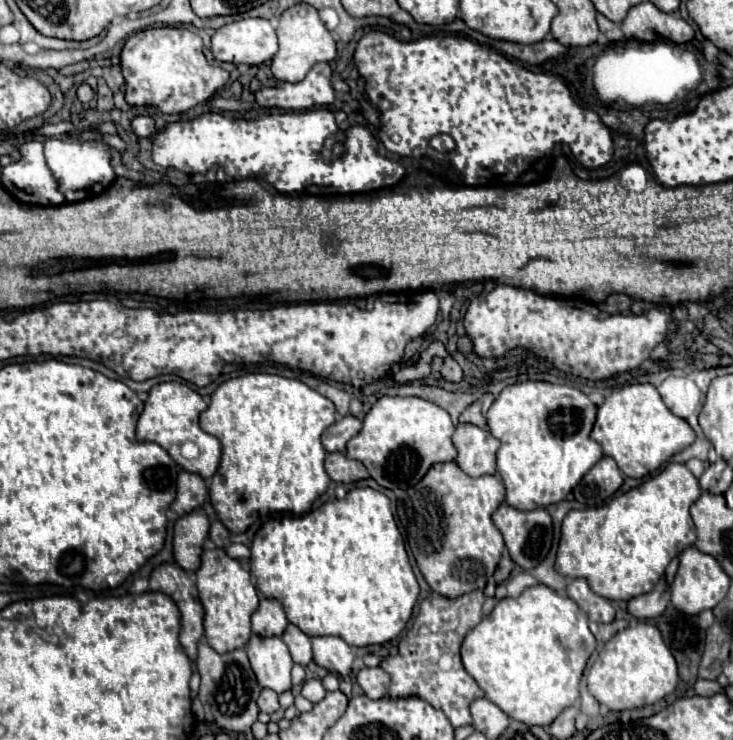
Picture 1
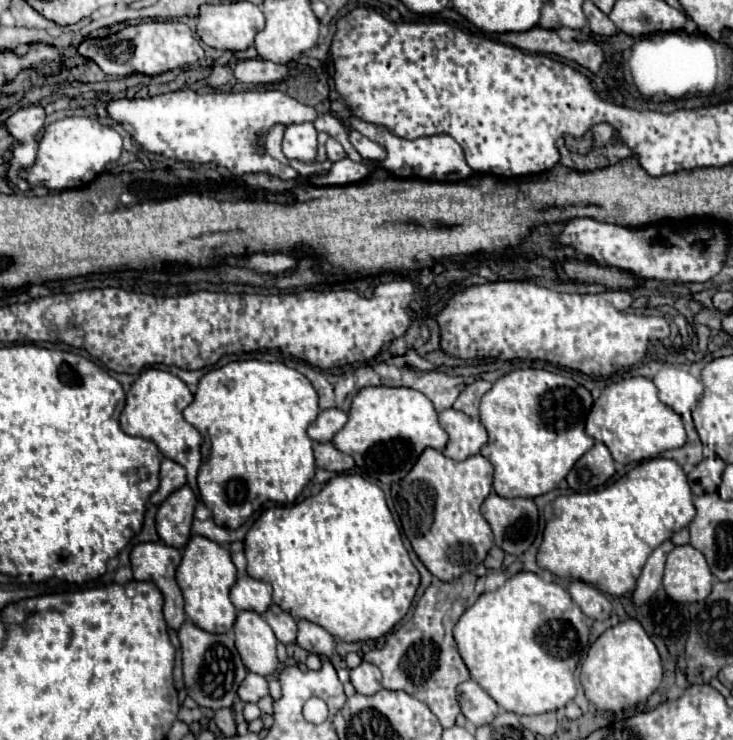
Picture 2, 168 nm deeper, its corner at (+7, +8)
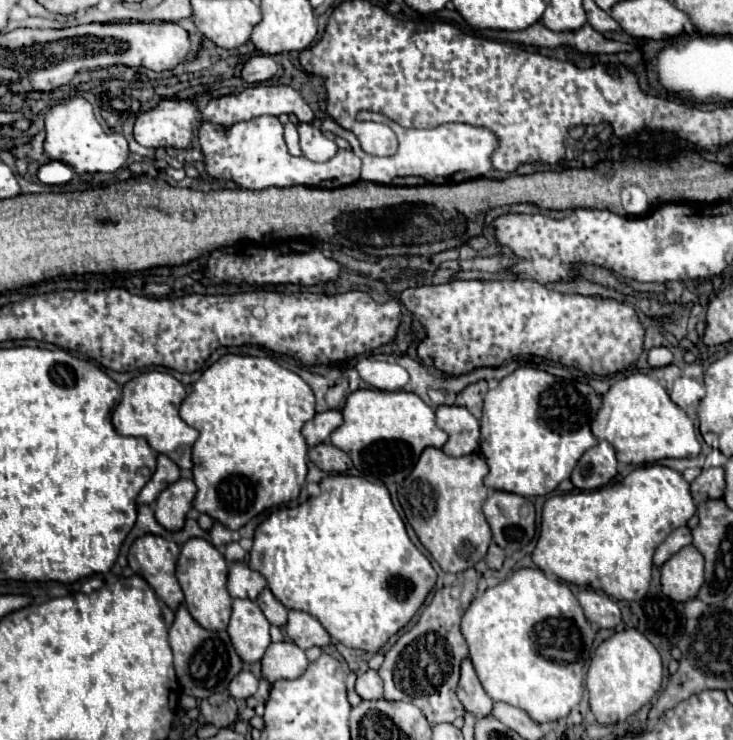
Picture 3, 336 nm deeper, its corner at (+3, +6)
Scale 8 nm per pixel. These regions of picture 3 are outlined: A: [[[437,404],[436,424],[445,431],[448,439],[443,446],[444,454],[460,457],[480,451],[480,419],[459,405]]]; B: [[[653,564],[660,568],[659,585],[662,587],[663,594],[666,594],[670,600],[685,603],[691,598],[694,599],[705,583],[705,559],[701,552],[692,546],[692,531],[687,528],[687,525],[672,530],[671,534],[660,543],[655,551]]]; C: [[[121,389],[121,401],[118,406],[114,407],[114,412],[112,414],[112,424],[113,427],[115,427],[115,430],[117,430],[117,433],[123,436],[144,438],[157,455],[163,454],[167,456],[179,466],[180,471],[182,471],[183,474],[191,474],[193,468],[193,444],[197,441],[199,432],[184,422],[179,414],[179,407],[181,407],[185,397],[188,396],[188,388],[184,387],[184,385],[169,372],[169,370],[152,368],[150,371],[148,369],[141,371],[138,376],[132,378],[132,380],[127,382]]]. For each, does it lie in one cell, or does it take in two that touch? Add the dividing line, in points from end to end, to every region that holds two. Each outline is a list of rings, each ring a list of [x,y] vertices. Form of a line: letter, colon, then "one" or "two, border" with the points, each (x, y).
A: one
B: two, border (691, 545), (687, 544), (681, 547), (659, 567)
C: one

